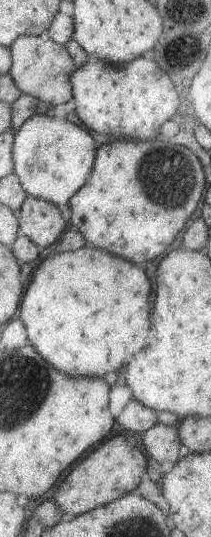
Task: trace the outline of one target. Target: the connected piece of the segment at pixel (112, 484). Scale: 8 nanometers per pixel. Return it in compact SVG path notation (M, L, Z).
M129 434L114 436L70 471L53 499L65 513L80 516L118 500L125 494L134 493L142 483L143 474L150 465L148 456L146 451L141 449L141 445L135 444Z

